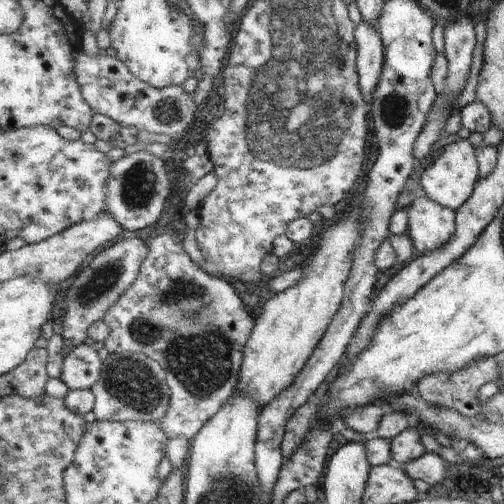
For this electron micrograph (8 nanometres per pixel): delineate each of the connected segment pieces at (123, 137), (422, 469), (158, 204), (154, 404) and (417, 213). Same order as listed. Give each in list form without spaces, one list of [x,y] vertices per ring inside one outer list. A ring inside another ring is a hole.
[[[96,114],[90,126],[92,132],[97,139],[109,142],[112,148],[121,148],[121,150],[130,150],[131,146],[139,142],[139,133],[141,129],[135,126],[126,126],[119,124],[109,116]]]
[[[426,453],[417,460],[411,460],[405,464],[398,464],[407,476],[413,480],[423,480],[430,486],[441,484],[447,478],[447,466],[449,463],[437,453]]]
[[[137,151],[112,163],[111,178],[107,182],[106,211],[119,221],[123,230],[143,230],[159,222],[169,194],[165,162],[148,151]]]
[[[143,353],[109,354],[103,361],[101,376],[92,391],[96,398],[94,414],[101,421],[159,422],[167,416],[171,404],[166,370],[159,362]]]
[[[420,193],[407,208],[409,235],[420,254],[449,244],[457,230],[457,213]]]

